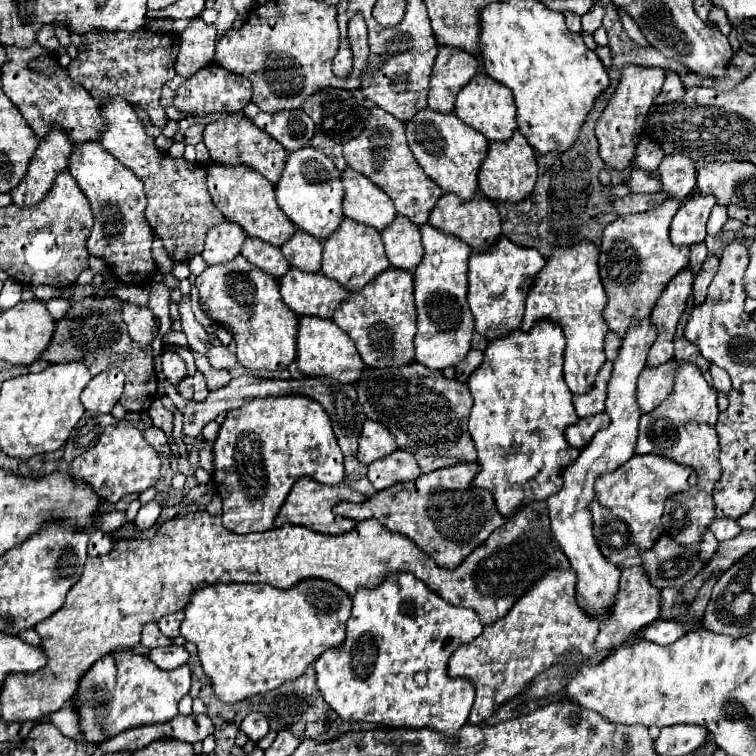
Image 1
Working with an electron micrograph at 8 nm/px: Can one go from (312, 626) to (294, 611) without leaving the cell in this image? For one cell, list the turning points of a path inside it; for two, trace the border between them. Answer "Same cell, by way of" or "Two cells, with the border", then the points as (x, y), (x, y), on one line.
Same cell, by way of (305, 616)

